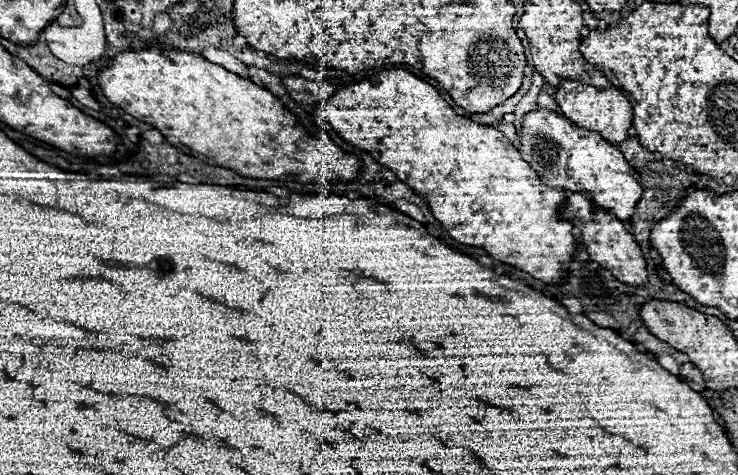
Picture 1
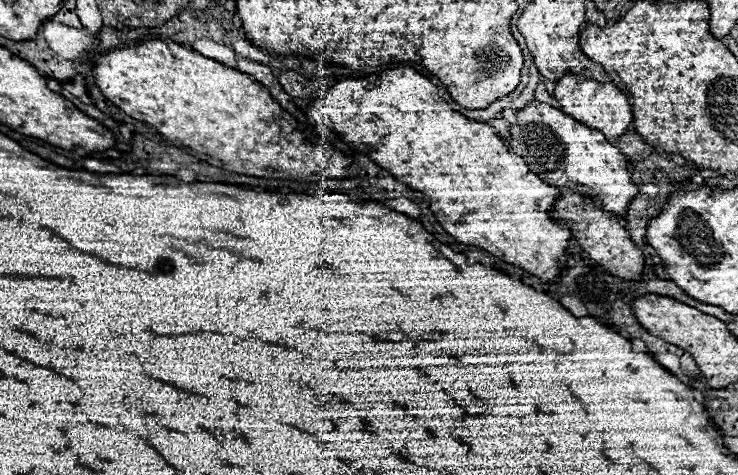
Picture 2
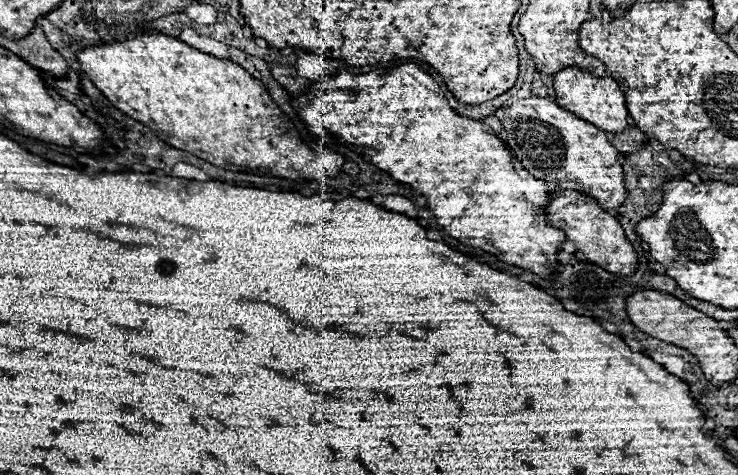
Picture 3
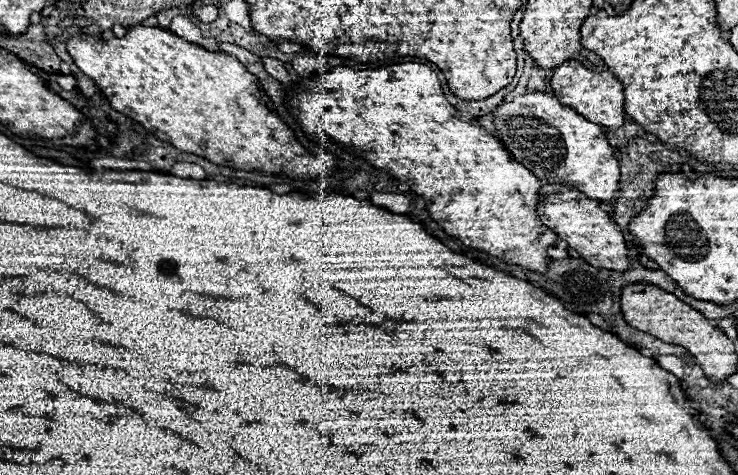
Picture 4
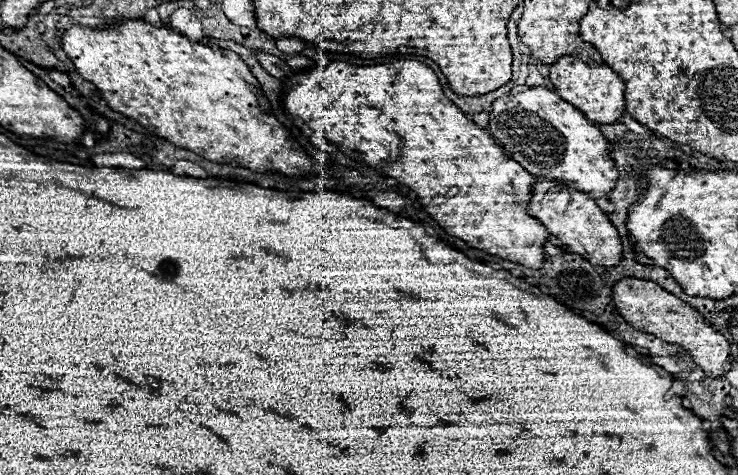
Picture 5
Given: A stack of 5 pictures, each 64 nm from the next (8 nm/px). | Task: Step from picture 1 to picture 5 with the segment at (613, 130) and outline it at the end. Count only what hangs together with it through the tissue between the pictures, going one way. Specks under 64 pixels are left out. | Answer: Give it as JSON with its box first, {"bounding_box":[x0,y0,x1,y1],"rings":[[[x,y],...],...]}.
{"bounding_box":[550,56,624,124],"rings":[[[562,56],[558,62],[550,64],[550,82],[554,84],[556,92],[570,102],[576,110],[580,110],[588,120],[598,124],[614,124],[624,112],[624,82],[616,72],[608,66],[588,66],[574,56]]]}

